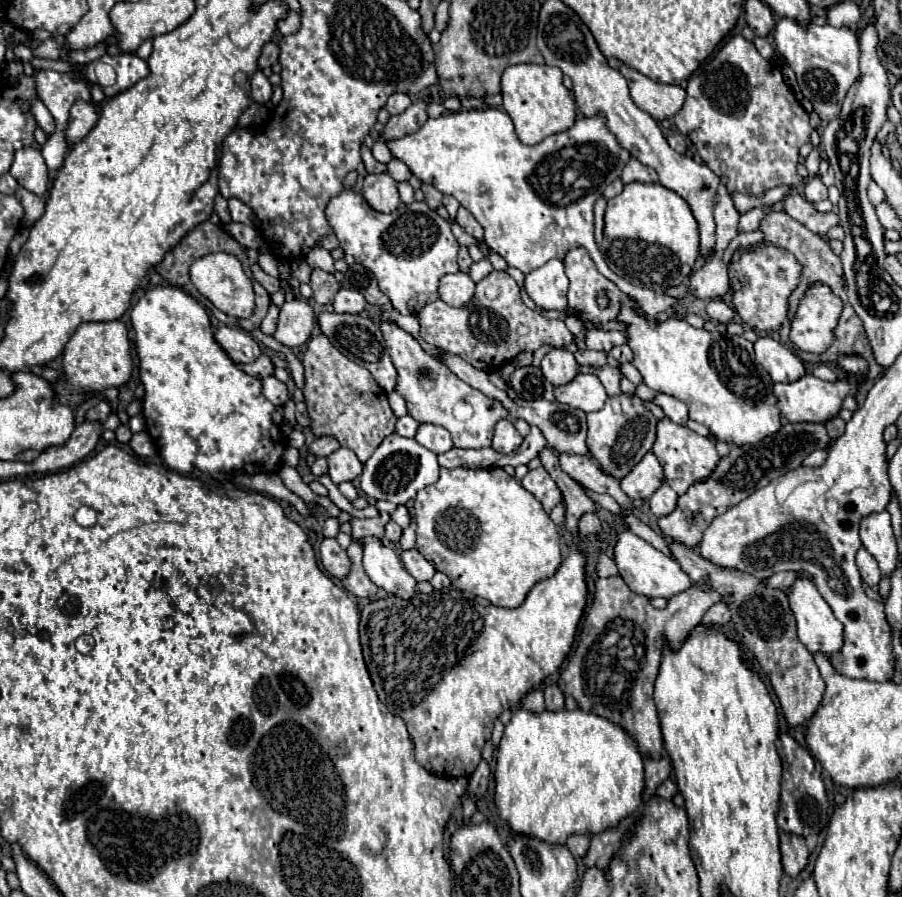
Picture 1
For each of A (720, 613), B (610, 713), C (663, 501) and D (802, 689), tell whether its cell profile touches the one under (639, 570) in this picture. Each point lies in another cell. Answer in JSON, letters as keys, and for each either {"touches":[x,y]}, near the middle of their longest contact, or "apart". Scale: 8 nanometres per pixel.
{"A":"apart","B":{"touches":[632,590]},"C":"apart","D":{"touches":[682,568]}}

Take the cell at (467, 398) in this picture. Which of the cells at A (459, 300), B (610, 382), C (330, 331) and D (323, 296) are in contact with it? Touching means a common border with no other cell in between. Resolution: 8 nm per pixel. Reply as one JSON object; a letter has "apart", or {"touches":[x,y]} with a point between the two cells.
{"A":"apart","B":"apart","C":{"touches":[389,355]},"D":"apart"}

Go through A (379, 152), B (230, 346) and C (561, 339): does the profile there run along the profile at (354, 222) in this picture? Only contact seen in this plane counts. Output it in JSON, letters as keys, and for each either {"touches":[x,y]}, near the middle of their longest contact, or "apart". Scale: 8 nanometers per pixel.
{"A":"apart","B":"apart","C":{"touches":[427,304]}}

